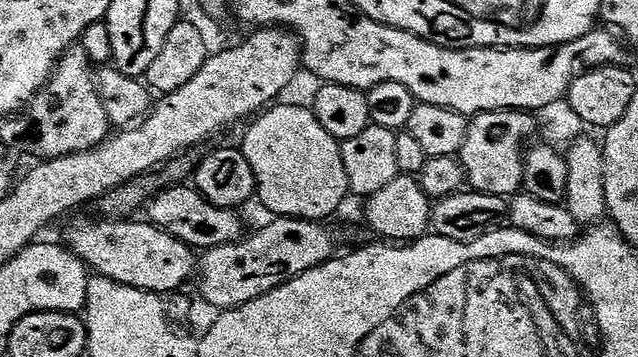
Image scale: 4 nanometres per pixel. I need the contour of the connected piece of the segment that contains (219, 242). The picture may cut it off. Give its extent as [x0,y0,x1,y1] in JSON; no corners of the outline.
[147,185,245,249]

